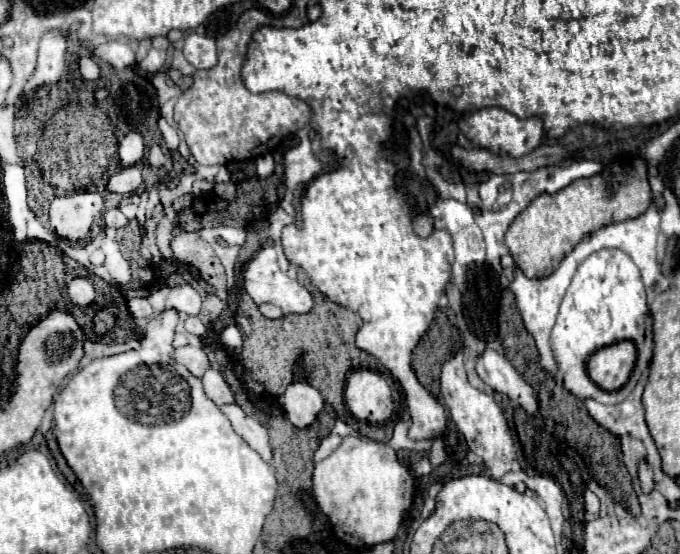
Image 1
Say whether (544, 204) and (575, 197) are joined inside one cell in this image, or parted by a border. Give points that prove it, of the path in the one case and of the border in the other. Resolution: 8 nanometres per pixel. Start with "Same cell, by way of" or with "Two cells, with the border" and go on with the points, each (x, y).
Same cell, by way of (562, 214)

